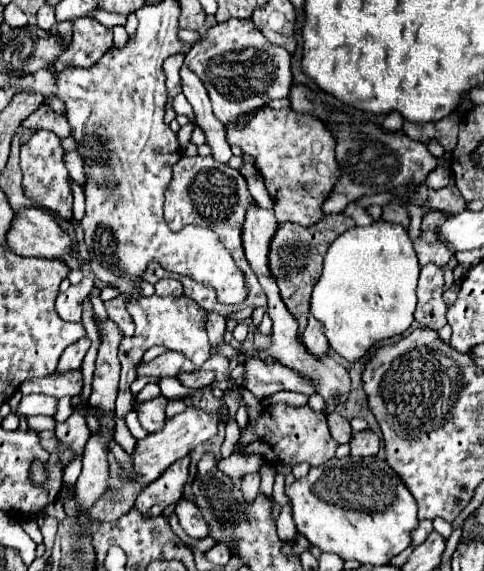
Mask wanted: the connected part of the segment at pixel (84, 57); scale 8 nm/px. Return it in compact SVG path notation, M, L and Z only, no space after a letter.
M78 17L74 19L72 45L58 61L54 69L64 67L92 67L112 47L112 29L104 27L96 19Z

